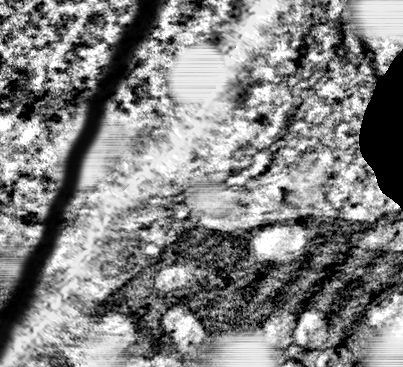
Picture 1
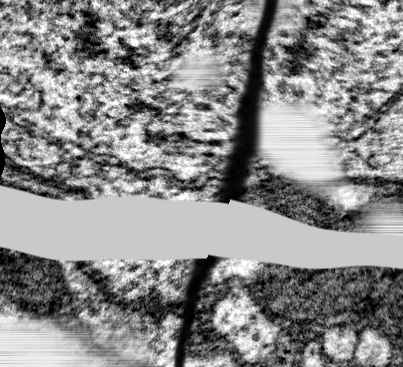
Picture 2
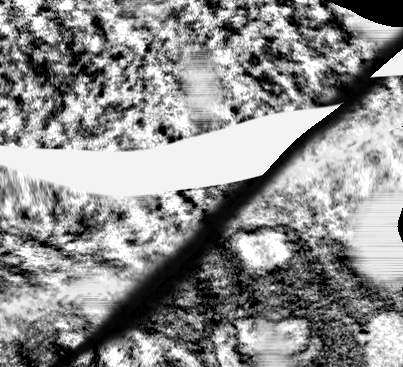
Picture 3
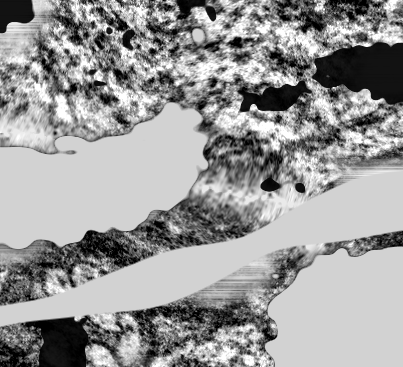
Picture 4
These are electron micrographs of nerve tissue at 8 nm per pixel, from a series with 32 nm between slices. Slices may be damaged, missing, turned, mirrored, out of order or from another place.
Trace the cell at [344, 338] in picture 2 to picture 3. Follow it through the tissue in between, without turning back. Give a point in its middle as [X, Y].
[253, 334]

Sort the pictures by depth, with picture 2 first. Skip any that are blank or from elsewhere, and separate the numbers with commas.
2, 1, 4, 3

